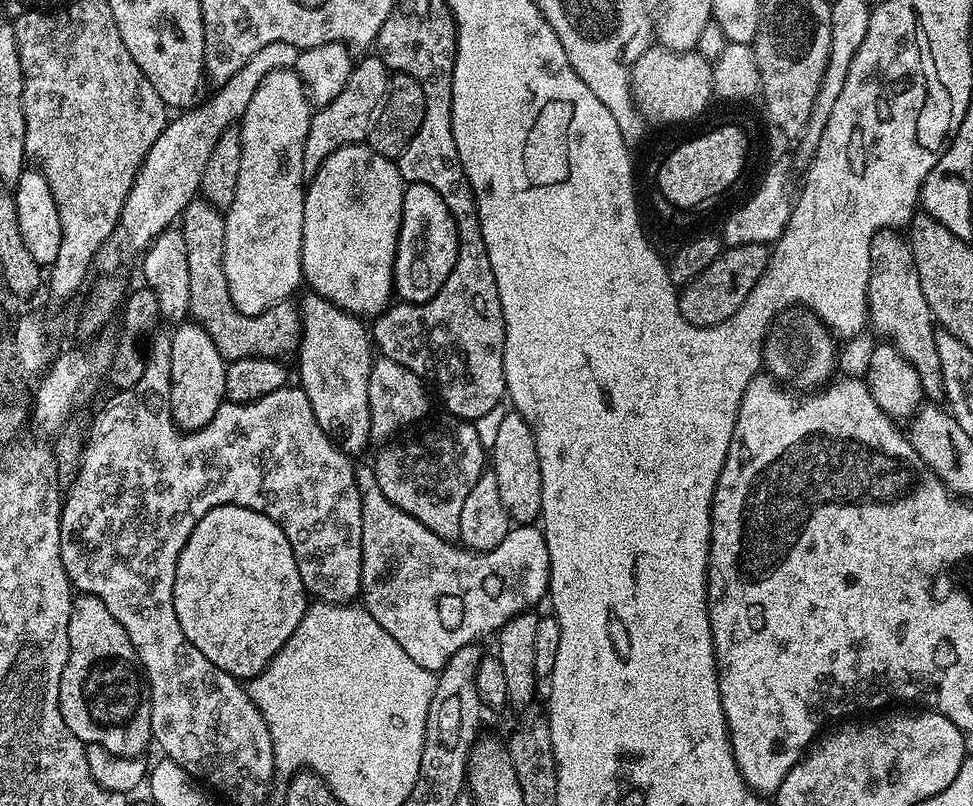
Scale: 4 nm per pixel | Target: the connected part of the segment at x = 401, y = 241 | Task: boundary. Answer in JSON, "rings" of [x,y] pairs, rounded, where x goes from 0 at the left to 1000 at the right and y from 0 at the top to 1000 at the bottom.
{"rings":[[[419,228],[413,246],[413,268],[407,295],[407,319],[403,331],[403,356],[406,366],[417,377],[436,377],[462,345],[471,320],[469,277],[458,261],[458,251],[448,236],[437,228]]]}

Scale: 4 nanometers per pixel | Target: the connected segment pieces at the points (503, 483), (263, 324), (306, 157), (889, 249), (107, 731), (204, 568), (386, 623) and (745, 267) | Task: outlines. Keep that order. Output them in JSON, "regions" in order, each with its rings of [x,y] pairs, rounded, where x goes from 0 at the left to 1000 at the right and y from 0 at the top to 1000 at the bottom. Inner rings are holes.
{"regions":[[[[529,509],[521,510],[510,548],[504,557],[504,583],[509,588],[516,628],[524,645],[534,653],[550,649],[555,640],[557,625],[556,579],[553,576],[552,550],[544,526]]],[[[209,246],[194,251],[184,274],[184,287],[191,295],[191,326],[195,329],[195,392],[216,414],[224,439],[231,449],[268,442],[279,447],[299,443],[308,424],[308,383],[300,372],[277,380],[264,392],[249,390],[236,370],[230,339],[230,269],[227,259]]],[[[378,68],[375,74],[367,73],[365,76],[356,107],[351,107],[351,117],[347,117],[347,122],[343,122],[343,127],[322,138],[319,161],[314,161],[314,181],[310,186],[310,211],[313,225],[323,221],[327,206],[331,206],[331,201],[335,196],[339,196],[339,191],[343,191],[343,186],[357,179],[369,179],[377,175],[382,144],[390,129],[395,125],[401,98],[401,87],[390,69]]],[[[921,285],[900,288],[894,305],[896,341],[892,345],[892,401],[895,411],[915,424],[943,459],[948,469],[950,490],[955,498],[962,499],[969,493],[968,454],[964,449],[962,428],[963,403],[958,395],[956,380],[948,365],[943,350],[943,335],[939,330],[937,304],[925,294]]],[[[82,737],[74,746],[70,778],[70,815],[62,847],[62,880],[68,901],[72,901],[74,909],[87,926],[91,923],[105,926],[105,931],[118,938],[147,939],[152,923],[157,922],[154,896],[156,866],[146,847],[146,834],[142,828],[138,801],[125,772],[121,772],[121,767],[117,767],[117,762],[109,757],[106,747],[96,739]]],[[[229,625],[216,633],[206,644],[203,653],[199,653],[199,658],[183,692],[183,707],[179,712],[179,757],[183,762],[187,787],[191,787],[191,792],[195,797],[199,797],[199,801],[203,801],[203,806],[208,806],[208,811],[212,811],[212,816],[216,816],[216,821],[220,821],[220,826],[224,826],[224,831],[232,831],[232,836],[242,839],[248,846],[264,839],[283,814],[288,813],[290,801],[294,801],[294,792],[298,792],[298,787],[302,787],[302,782],[306,782],[306,772],[310,772],[318,748],[319,741],[312,730],[310,712],[306,707],[302,682],[298,682],[298,672],[294,667],[294,663],[290,663],[290,658],[283,648],[268,635],[239,625]]],[[[367,574],[365,583],[372,618],[372,752],[430,826],[442,836],[451,836],[471,806],[496,795],[496,789],[513,785],[518,775],[514,759],[524,744],[516,737],[516,725],[510,720],[508,686],[485,685],[472,674],[450,667],[450,663],[438,658],[430,643],[421,643],[421,638],[409,633],[409,628],[388,608],[386,582],[381,574]]],[[[783,303],[745,306],[740,319],[730,325],[730,330],[726,330],[726,335],[717,340],[717,345],[713,345],[698,359],[701,395],[705,395],[705,400],[718,407],[729,407],[746,400],[746,395],[750,395],[750,390],[754,390],[758,380],[767,375],[767,365],[775,360],[775,350],[783,345],[790,316],[790,309]]]]}

